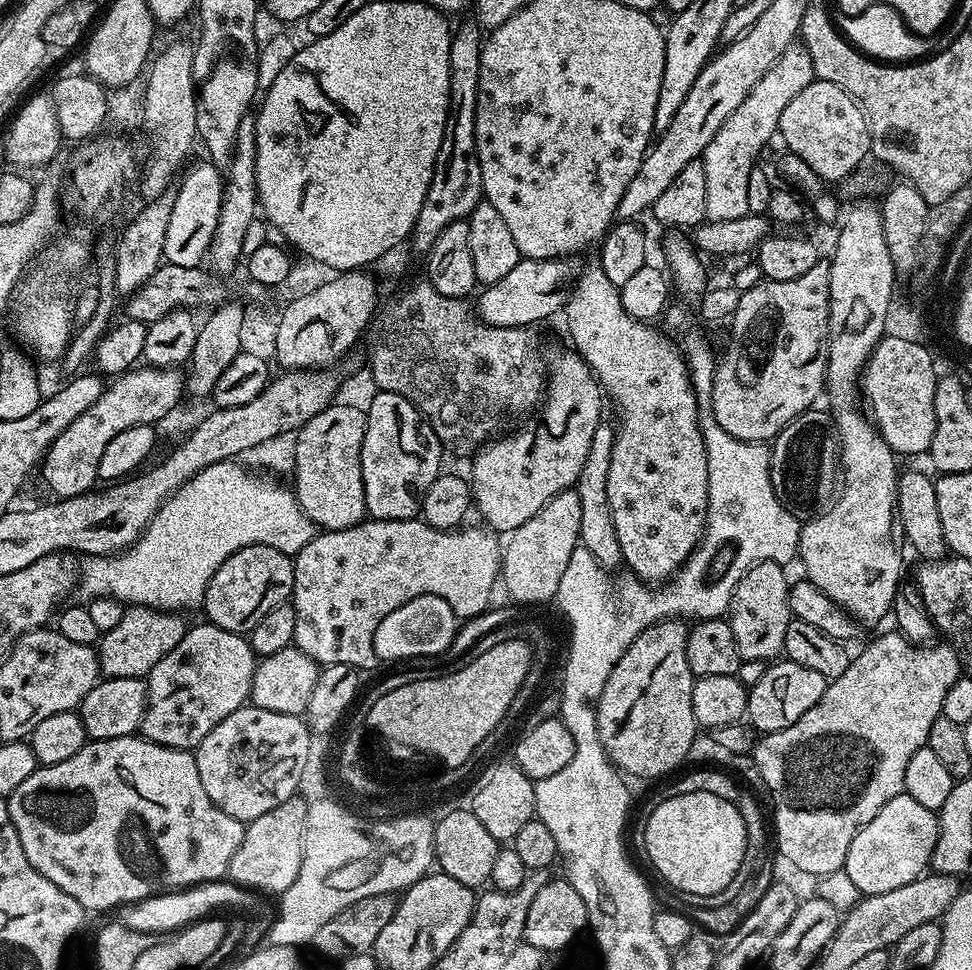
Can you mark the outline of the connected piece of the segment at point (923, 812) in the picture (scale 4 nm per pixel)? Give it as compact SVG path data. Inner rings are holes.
M902 791L890 798L890 802L886 802L886 806L882 806L882 810L878 810L878 814L874 814L858 834L854 834L854 842L850 842L850 850L846 850L842 871L865 897L884 894L914 882L929 871L932 851L939 836L937 813L921 806L916 799L910 798L908 792Z

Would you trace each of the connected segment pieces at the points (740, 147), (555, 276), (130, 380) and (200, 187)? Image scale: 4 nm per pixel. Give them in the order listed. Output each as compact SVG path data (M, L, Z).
M795 42L758 78L754 90L742 98L742 104L726 122L714 138L710 138L710 146L706 146L702 163L706 170L706 210L708 220L730 220L749 215L746 206L746 193L750 187L750 174L758 167L756 160L760 151L771 142L780 131L782 110L806 90L816 79L816 71L810 62L810 54L804 49L803 43Z
M523 258L496 284L489 284L479 293L480 301L474 307L480 319L490 326L506 326L507 328L528 328L536 326L539 320L561 311L568 303L568 293L576 283L578 275L577 261L572 258L559 260L525 260Z
M137 366L115 377L105 387L98 402L94 402L94 406L90 406L90 410L86 410L78 418L74 418L74 422L70 422L70 426L66 426L66 430L62 430L62 434L48 449L42 462L42 469L44 468L44 484L53 492L53 497L65 498L93 491L98 484L99 463L106 446L119 433L131 427L143 424L159 425L158 422L163 416L168 416L175 410L180 395L182 397L185 395L185 379L185 373L180 368L154 368L151 366Z
M211 162L196 164L184 176L176 188L174 210L170 210L170 222L166 225L164 260L174 266L198 268L205 263L208 247L218 226L218 210L222 206L225 177L221 169Z

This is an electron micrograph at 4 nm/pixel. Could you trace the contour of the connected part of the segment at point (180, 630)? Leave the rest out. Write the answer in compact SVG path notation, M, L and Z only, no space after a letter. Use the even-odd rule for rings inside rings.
M125 607L114 630L103 633L98 641L101 673L107 678L144 678L178 642L186 631L185 617L179 612L159 612L156 608Z

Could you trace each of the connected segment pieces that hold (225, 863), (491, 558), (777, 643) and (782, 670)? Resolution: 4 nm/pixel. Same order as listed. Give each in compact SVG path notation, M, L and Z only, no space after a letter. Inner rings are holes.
M139 734L123 736L122 738L110 738L109 740L88 740L82 746L82 750L78 750L78 754L74 754L74 758L66 758L66 762L37 767L36 772L30 774L30 778L26 778L26 782L22 782L22 786L18 786L18 790L11 792L6 799L8 801L8 809L10 810L10 820L14 822L14 830L18 830L18 842L22 842L22 850L26 850L26 858L30 858L30 866L34 866L34 870L38 870L38 874L42 874L42 878L50 878L50 882L54 882L54 886L58 886L58 890L66 890L66 894L70 894L70 898L78 901L89 913L100 912L103 908L113 907L115 909L117 906L132 904L149 896L167 893L169 890L191 888L193 885L210 883L212 881L223 881L228 875L230 858L234 858L234 850L238 850L238 846L242 844L246 827L245 821L238 818L230 818L230 814L226 814L226 810L218 810L218 806L214 806L214 802L210 802L210 794L206 794L206 789L202 787L202 778L198 778L198 766L196 765L195 755L189 749L171 748L170 746L155 744L145 740Z
M365 518L360 523L346 529L321 531L301 552L296 553L292 565L292 569L294 570L294 586L292 587L290 602L294 606L295 647L302 649L306 654L310 654L310 658L314 658L316 663L321 666L351 664L357 670L365 670L364 668L372 668L378 664L374 648L374 634L378 628L378 624L391 611L397 610L404 603L410 602L411 599L418 598L419 595L440 595L453 607L456 617L464 622L474 616L482 615L483 612L487 612L493 603L491 602L492 587L495 584L497 587L498 577L500 576L502 540L495 531L489 530L487 527L468 527L461 526L455 530L445 530L443 528L431 528L430 525L424 523L423 519L420 518L414 520L373 520L371 518Z
M772 560L758 562L734 586L732 601L728 603L726 619L730 630L734 630L734 642L738 646L741 660L775 661L784 651L786 626L794 619L788 601L790 579L785 565Z
M787 658L777 659L769 663L761 680L748 689L747 723L760 734L786 730L786 726L794 726L794 722L798 722L798 718L802 718L802 714L806 714L806 710L810 710L810 706L818 702L818 698L822 698L829 683L827 678L818 674L818 670L798 666L798 662Z

